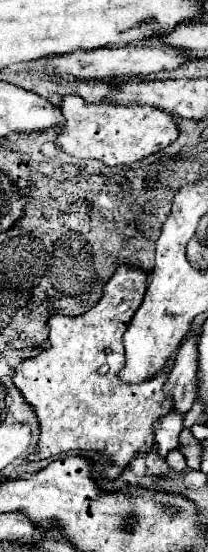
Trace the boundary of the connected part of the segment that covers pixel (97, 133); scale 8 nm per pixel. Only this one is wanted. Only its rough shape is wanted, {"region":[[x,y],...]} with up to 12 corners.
{"region":[[61,101],[57,145],[107,167],[133,165],[179,127],[145,105]]}

